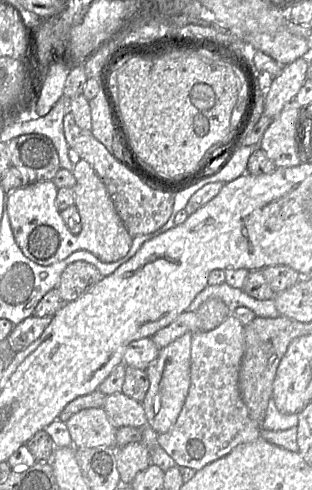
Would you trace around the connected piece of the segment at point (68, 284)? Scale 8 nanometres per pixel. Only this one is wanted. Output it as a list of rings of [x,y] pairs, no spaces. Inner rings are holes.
[[[84,261],[69,264],[60,276],[57,286],[63,303],[71,302],[80,297],[89,288],[103,278],[99,270]]]

